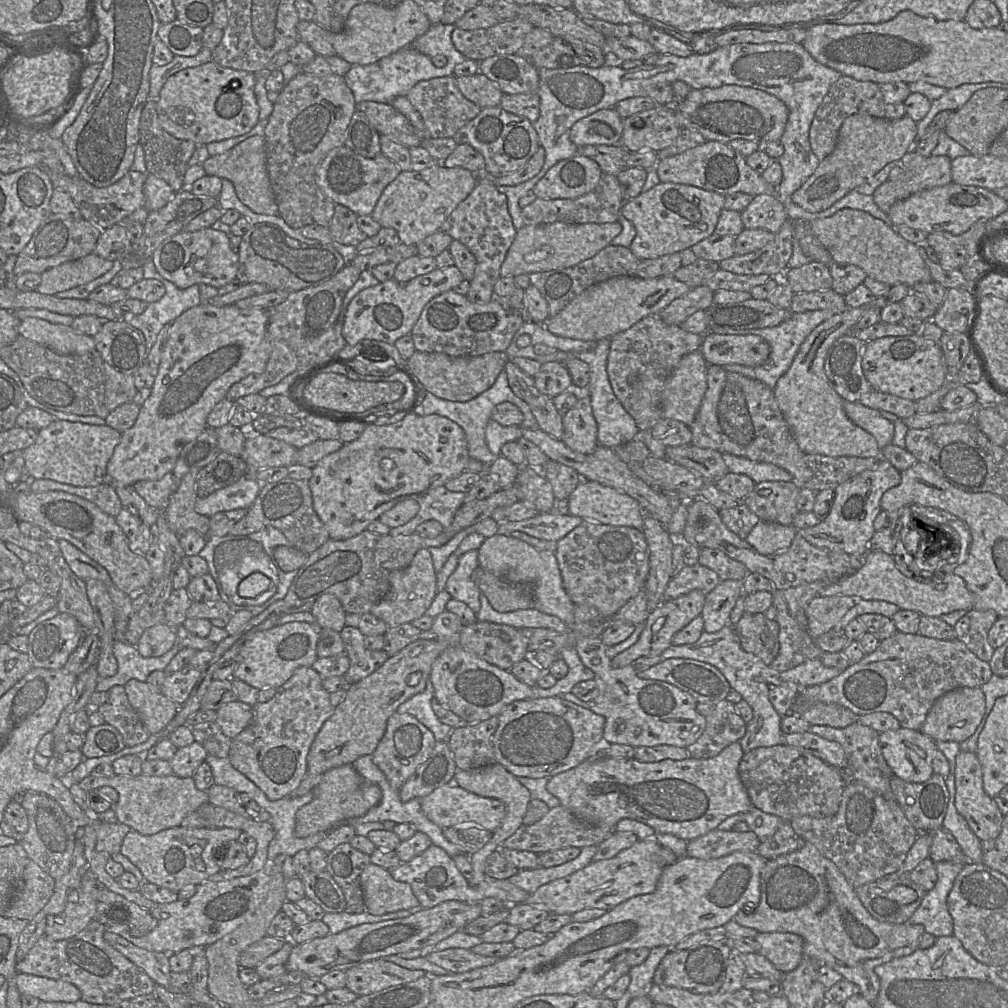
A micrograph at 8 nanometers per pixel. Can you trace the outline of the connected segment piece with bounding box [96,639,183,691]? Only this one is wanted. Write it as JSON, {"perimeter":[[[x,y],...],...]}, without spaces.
{"perimeter":[[[124,639],[115,641],[113,653],[117,660],[117,672],[110,677],[99,678],[96,691],[109,691],[114,685],[125,685],[130,679],[146,680],[156,670],[164,670],[172,658],[182,649],[178,639],[174,646],[159,657],[144,657],[136,646]]]}

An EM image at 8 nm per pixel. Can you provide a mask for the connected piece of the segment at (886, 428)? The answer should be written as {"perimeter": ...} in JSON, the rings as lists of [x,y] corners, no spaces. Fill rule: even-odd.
{"perimeter":[[[843,401],[843,409],[848,418],[857,426],[870,433],[882,450],[893,439],[895,426],[883,418],[879,410],[869,408],[858,402]]]}

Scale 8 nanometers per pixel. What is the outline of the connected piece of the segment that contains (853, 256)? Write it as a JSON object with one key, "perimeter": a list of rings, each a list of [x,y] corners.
{"perimeter":[[[844,208],[827,218],[817,219],[809,222],[812,234],[828,250],[834,262],[853,264],[860,267],[867,276],[883,282],[889,286],[905,284],[913,287],[917,283],[934,281],[929,269],[919,254],[919,246],[902,238],[894,226],[873,217],[867,212]]]}

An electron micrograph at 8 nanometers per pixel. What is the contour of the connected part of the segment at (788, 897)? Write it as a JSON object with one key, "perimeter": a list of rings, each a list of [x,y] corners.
{"perimeter":[[[800,837],[798,850],[766,860],[760,875],[760,896],[760,902],[754,911],[740,911],[733,921],[759,933],[782,932],[801,936],[804,941],[804,957],[826,964],[844,979],[857,985],[860,994],[873,1006],[880,990],[880,980],[875,973],[875,967],[893,958],[912,954],[919,948],[920,937],[925,932],[924,926],[919,924],[891,924],[873,918],[838,867],[824,857],[812,843],[805,842]]]}

